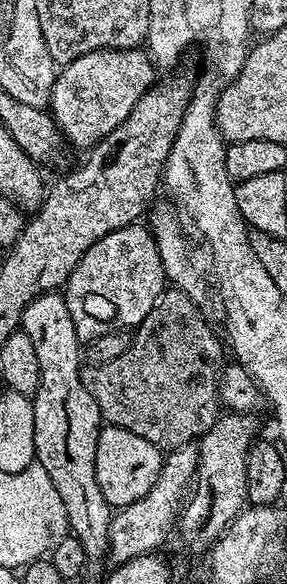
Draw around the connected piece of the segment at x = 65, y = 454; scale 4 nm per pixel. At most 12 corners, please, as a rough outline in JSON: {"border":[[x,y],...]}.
{"border":[[59,291],[22,313],[40,381],[35,463],[89,561],[114,509],[96,477],[100,408]]}

